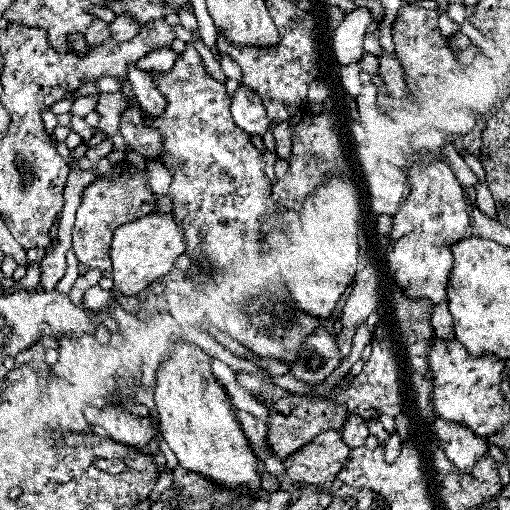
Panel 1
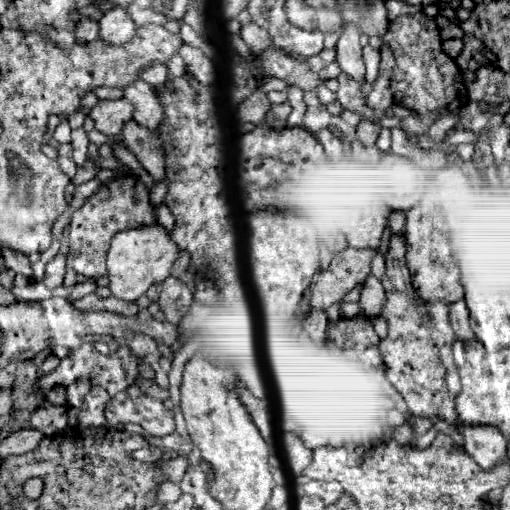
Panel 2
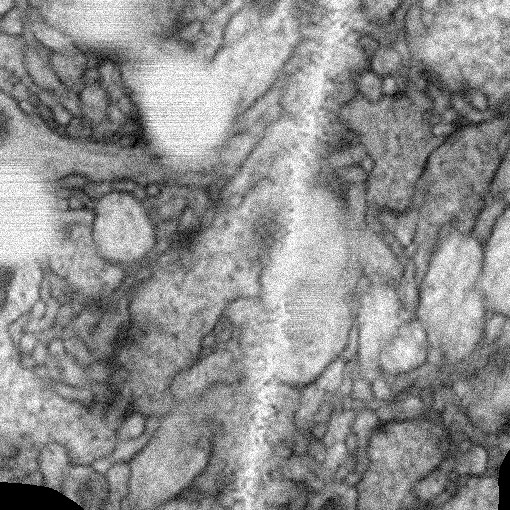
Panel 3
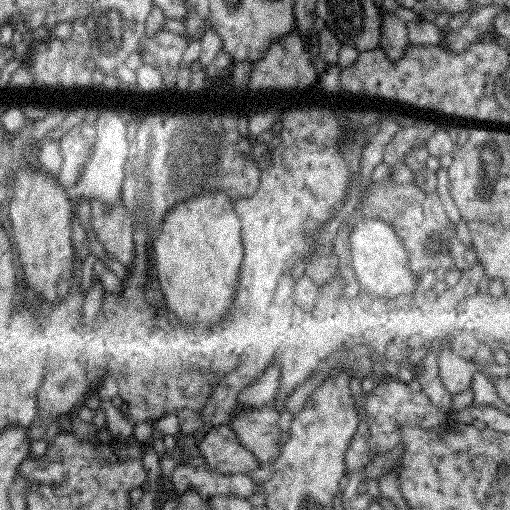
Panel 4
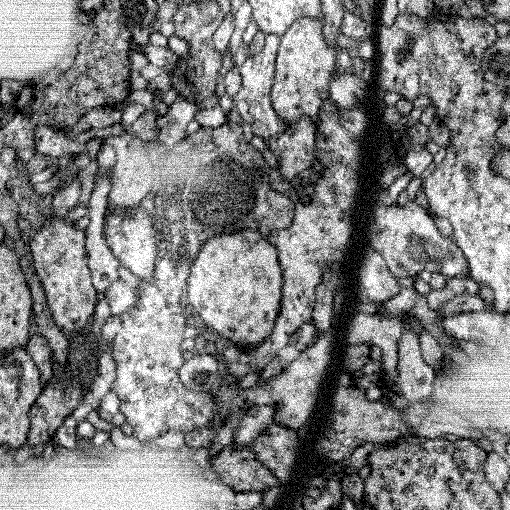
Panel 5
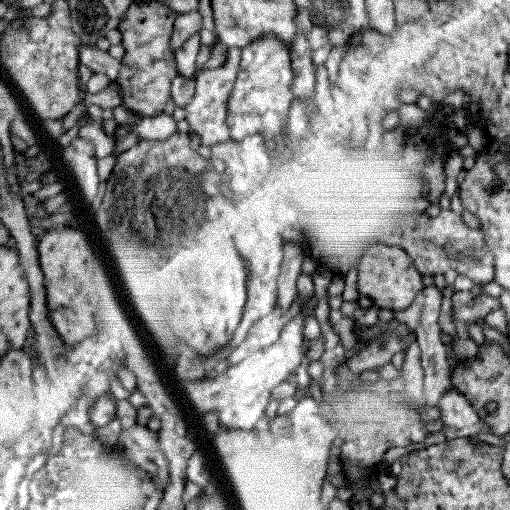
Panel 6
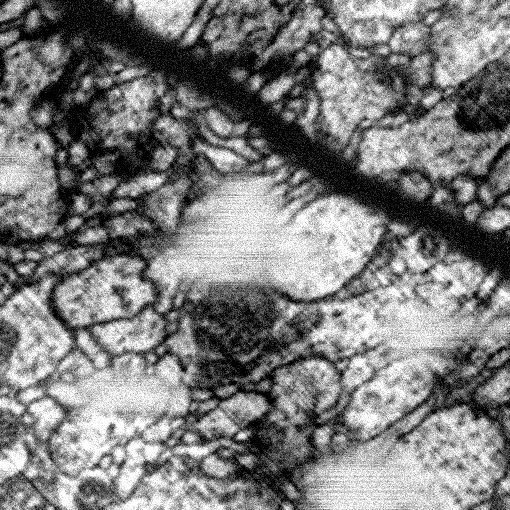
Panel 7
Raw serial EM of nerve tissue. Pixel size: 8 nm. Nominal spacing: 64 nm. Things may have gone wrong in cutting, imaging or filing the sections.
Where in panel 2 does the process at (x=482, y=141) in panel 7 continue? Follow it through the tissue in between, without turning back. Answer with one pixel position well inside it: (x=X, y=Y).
(x=228, y=439)

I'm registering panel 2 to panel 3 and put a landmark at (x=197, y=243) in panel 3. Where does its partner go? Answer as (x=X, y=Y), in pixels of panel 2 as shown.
(x=220, y=264)

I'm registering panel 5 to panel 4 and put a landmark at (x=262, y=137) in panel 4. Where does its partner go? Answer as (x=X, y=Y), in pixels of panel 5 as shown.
(x=298, y=177)

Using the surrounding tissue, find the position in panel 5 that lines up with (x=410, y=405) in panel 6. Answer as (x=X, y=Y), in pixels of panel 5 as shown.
(x=384, y=404)

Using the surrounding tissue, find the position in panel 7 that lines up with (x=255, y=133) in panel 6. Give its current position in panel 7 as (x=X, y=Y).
(x=136, y=276)

